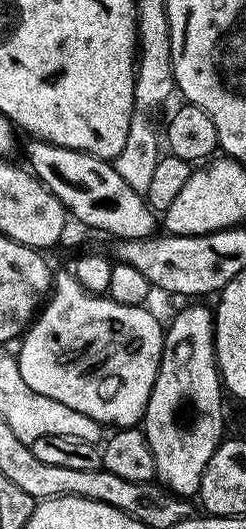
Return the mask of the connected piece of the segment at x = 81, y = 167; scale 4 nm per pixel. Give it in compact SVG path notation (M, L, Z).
M28 141L27 158L29 169L43 185L61 200L68 215L91 230L112 234L112 239L149 238L156 233L157 214L147 204L140 191L129 188L125 180L115 171L108 159L98 158L73 148L61 148L52 142Z

